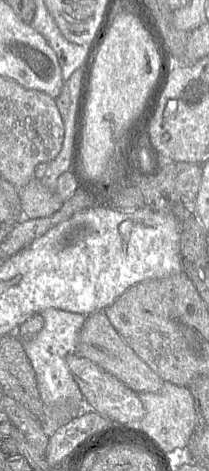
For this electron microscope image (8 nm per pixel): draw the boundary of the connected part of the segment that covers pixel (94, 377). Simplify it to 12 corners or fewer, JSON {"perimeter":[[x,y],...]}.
{"perimeter":[[76,353],[66,363],[89,409],[140,427],[138,393]]}

